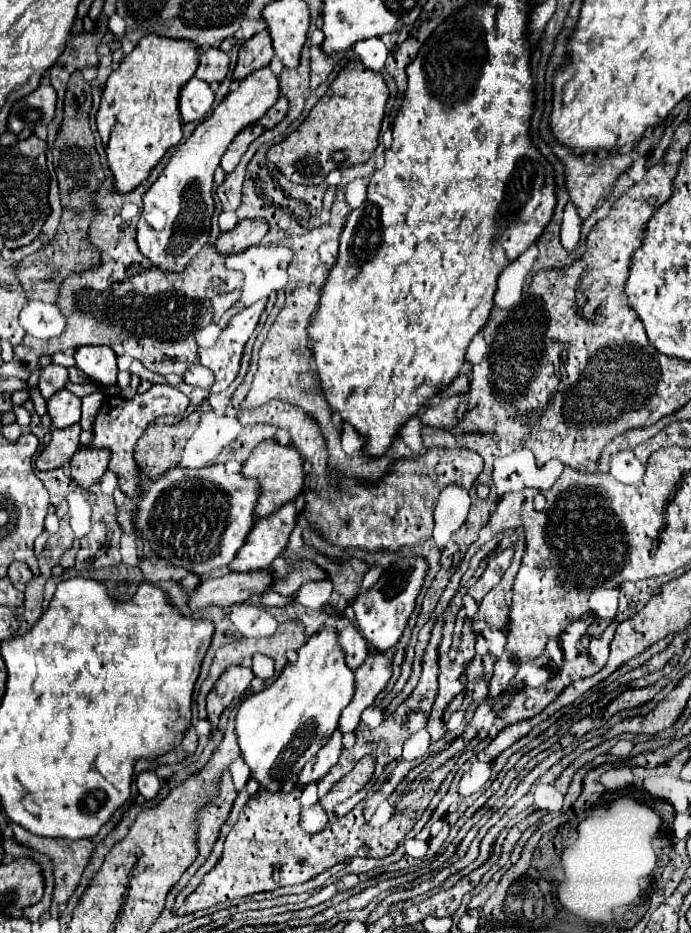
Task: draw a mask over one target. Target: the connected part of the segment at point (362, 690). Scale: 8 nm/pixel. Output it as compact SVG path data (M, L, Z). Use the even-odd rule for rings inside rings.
M386 655L366 657L366 661L354 671L354 677L356 677L354 697L340 715L338 731L346 735L358 727L362 711L374 703L376 695L386 687L390 675L392 675L392 659L388 659Z

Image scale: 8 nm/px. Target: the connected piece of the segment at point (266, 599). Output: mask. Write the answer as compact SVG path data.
M266 589L258 599L260 599L260 603L262 603L264 607L284 607L284 605L292 603L290 597L284 597L284 595L280 595L280 593L272 591L272 589Z

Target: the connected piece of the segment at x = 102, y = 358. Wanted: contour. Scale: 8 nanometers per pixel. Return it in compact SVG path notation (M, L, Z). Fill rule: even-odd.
M88 345L78 347L74 353L76 367L84 371L94 383L100 385L116 385L116 355L106 345Z

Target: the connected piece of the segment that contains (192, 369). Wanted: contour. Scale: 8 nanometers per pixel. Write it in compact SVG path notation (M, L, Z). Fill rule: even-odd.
M192 363L184 371L182 381L186 385L196 385L196 387L202 387L202 389L210 389L210 385L214 383L214 375L212 375L212 371L208 371L206 367L202 367L200 363Z

